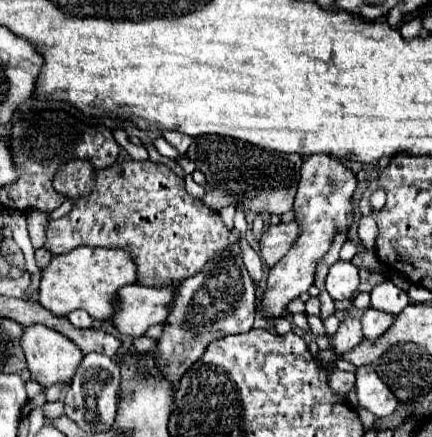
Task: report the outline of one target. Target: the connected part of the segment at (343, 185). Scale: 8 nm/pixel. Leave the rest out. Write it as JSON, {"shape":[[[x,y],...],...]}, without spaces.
{"shape":[[[317,154],[317,156],[305,156],[301,166],[301,178],[297,186],[297,198],[295,198],[295,212],[297,222],[301,224],[301,236],[293,244],[293,248],[271,268],[267,278],[267,292],[259,298],[261,302],[261,314],[267,320],[285,318],[287,316],[287,304],[297,298],[301,292],[309,290],[315,278],[315,266],[317,260],[327,254],[333,236],[337,228],[349,230],[349,224],[353,222],[353,204],[351,196],[357,188],[355,174],[337,162],[331,156]]]}

